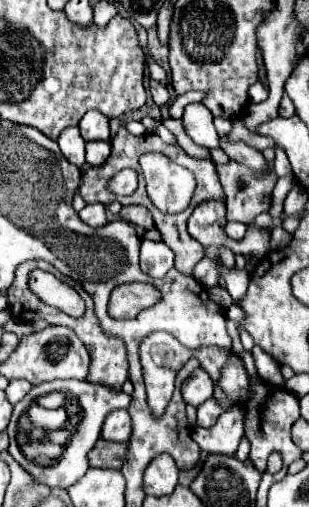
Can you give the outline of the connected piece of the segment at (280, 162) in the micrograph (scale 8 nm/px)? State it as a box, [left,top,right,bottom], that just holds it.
[273,148,292,177]

